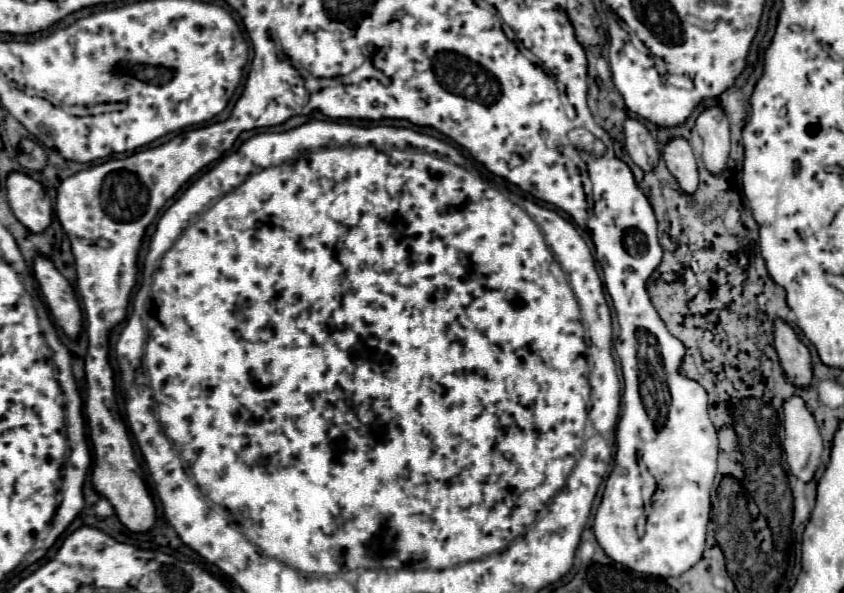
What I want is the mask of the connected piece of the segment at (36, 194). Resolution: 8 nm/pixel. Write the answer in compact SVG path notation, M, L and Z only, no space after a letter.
M25 173L7 175L7 201L15 217L33 233L41 233L51 223L51 199L43 185Z

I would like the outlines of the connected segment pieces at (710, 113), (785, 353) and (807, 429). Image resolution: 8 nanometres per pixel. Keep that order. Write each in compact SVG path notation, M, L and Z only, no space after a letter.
M719 105L703 109L695 119L695 129L703 139L703 161L705 167L719 175L727 167L729 159L729 121Z
M775 319L773 327L775 327L775 349L785 375L789 377L791 383L807 387L813 375L809 349L797 339L797 333L787 321Z
M791 395L783 403L785 411L785 457L791 473L801 481L809 481L815 475L819 457L823 451L823 441L819 435L817 421L813 413L805 407L803 397Z

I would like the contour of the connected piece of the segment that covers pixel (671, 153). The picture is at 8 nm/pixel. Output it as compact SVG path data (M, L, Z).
M673 137L663 147L663 159L665 159L671 175L679 181L681 189L685 193L695 193L699 175L697 175L697 163L695 163L691 145L683 137Z

